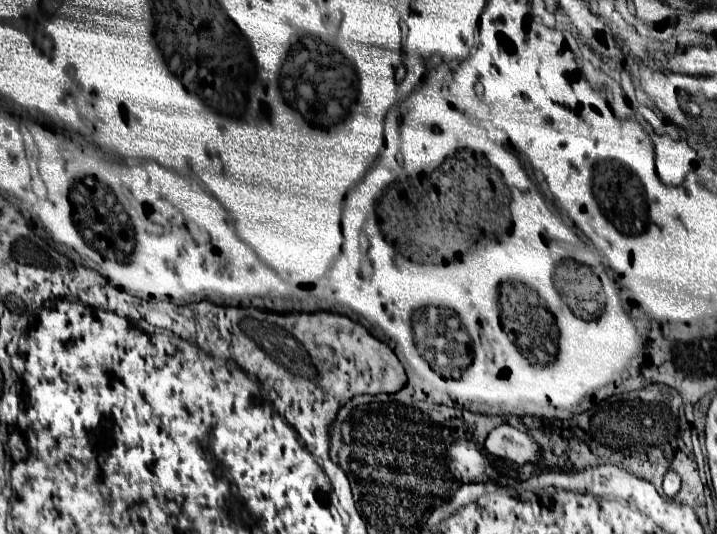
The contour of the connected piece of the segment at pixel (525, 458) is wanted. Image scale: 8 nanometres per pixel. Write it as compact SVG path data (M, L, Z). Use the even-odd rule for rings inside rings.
M500 425L496 427L484 441L484 449L492 455L516 461L516 463L532 463L540 461L540 447L522 431Z

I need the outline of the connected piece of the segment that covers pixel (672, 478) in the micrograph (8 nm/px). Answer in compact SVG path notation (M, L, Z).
M670 469L670 471L664 475L664 483L662 483L666 497L670 497L670 499L672 499L672 497L680 491L680 483L682 483L680 475L678 475L676 471L672 471L672 469Z

